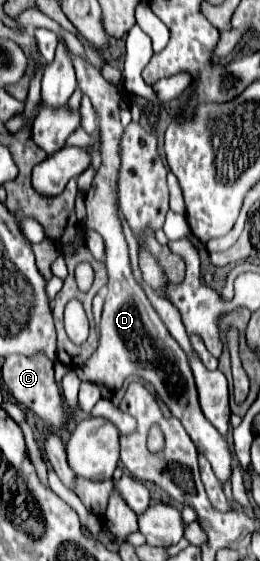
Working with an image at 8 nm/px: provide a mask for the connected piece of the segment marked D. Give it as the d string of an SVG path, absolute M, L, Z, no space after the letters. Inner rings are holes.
M74 58L76 66L76 80L78 88L92 100L92 106L98 114L98 132L100 132L100 166L96 170L96 176L92 180L92 186L86 194L86 226L90 230L96 230L106 246L106 270L108 270L108 294L104 302L104 312L100 320L100 344L98 350L76 368L76 374L82 382L100 384L106 390L112 392L112 382L124 382L130 374L140 376L144 382L150 382L160 398L168 404L172 416L176 416L182 426L186 428L190 440L196 444L198 452L206 456L206 460L212 464L214 474L220 482L226 482L232 472L232 454L228 450L226 438L206 422L206 416L202 414L198 406L198 394L194 386L194 376L188 366L188 358L182 352L182 348L174 342L166 326L162 324L160 316L152 308L150 300L146 298L142 286L138 286L138 280L134 278L130 270L130 252L128 242L122 234L122 220L118 216L118 166L122 166L120 152L122 148L118 142L122 142L122 130L120 124L120 90L106 82L100 70L90 66L86 60Z

